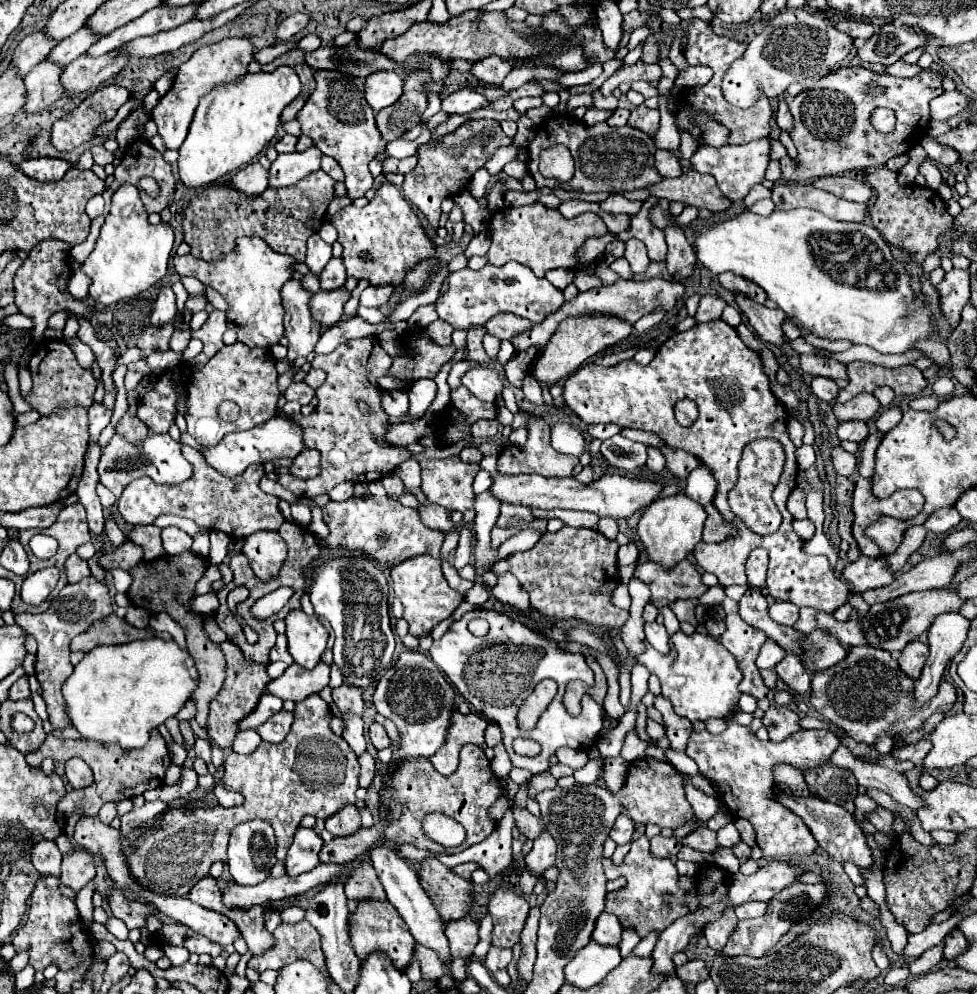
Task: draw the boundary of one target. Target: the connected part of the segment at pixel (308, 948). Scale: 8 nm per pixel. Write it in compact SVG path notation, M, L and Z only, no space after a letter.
M305 919L299 923L279 923L275 929L275 947L265 955L249 959L249 967L263 973L267 969L281 969L297 959L311 961L317 969L325 971L325 957L319 943L319 933Z

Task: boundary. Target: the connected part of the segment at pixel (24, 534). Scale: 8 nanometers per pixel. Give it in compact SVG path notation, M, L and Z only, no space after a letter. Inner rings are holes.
M81 503L75 505L65 506L59 513L59 519L55 521L55 525L43 530L27 529L20 531L19 542L23 545L24 549L31 559L31 567L29 573L35 573L37 569L45 569L45 567L57 567L61 577L59 577L59 585L57 589L61 591L67 585L67 577L63 571L63 563L65 559L75 553L75 549L83 543L89 541L89 527L86 518L86 511L83 511ZM38 533L46 534L54 537L58 543L58 550L55 557L41 561L37 559L31 549L29 549L29 539Z

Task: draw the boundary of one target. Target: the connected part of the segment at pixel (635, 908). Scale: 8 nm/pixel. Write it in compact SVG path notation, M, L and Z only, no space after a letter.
M641 835L631 843L631 851L627 853L625 863L619 867L619 873L627 877L627 887L607 897L605 911L615 913L625 927L635 929L641 937L645 937L649 931L663 931L672 918L682 917L677 916L678 913L685 913L683 905L686 905L687 891L677 885L677 869L669 859L659 859L649 853L649 837Z

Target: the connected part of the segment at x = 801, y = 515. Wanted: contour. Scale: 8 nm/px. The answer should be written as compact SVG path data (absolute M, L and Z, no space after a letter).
M795 487L787 499L787 511L793 515L793 519L807 519L805 513L805 493L801 487Z

